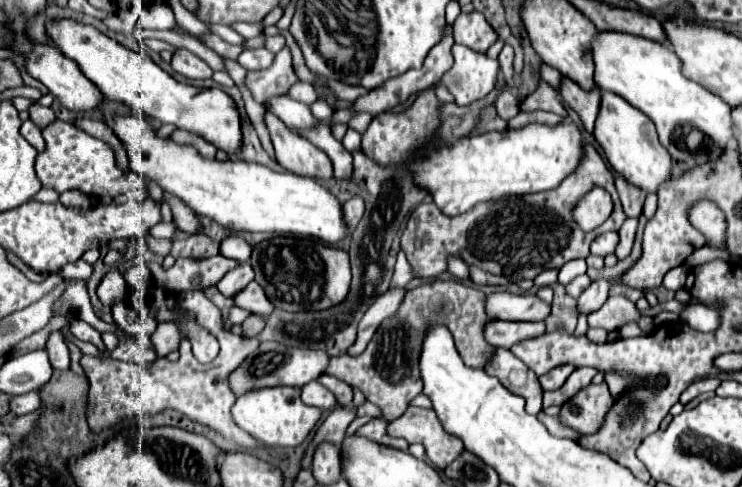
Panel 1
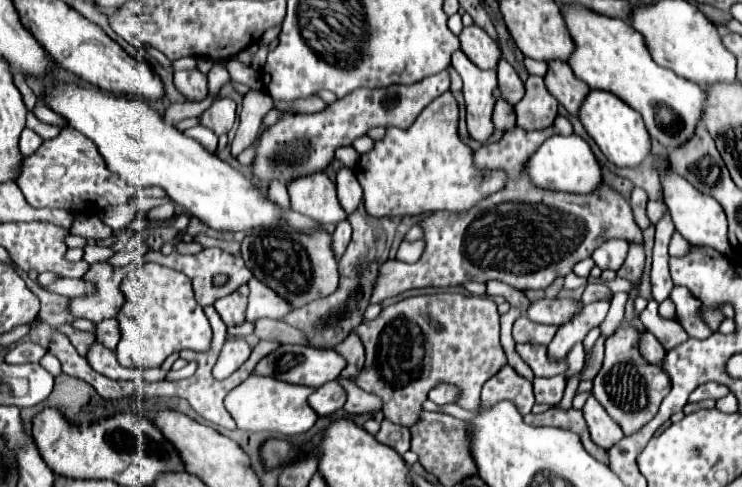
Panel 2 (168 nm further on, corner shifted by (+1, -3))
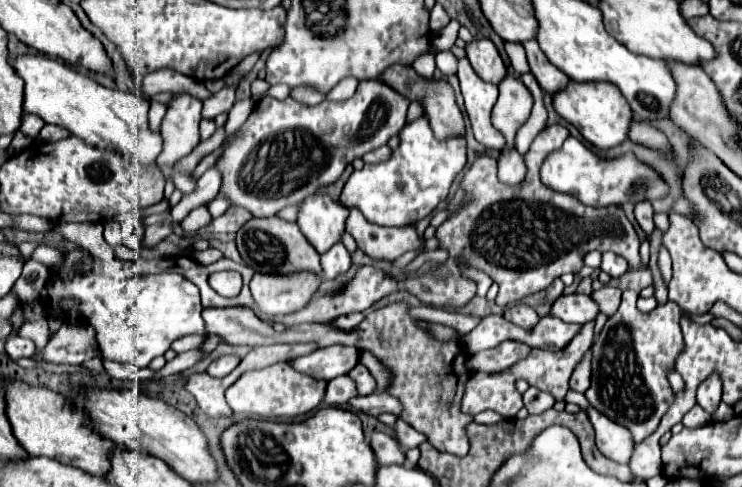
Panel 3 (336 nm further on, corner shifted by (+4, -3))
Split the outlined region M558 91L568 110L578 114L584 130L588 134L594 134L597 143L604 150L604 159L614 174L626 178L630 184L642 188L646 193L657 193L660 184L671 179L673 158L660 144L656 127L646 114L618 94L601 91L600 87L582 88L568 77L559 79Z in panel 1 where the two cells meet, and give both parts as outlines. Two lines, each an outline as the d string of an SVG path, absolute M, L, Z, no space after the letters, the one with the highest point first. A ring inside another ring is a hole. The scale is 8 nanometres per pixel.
M563 77L559 79L558 91L564 105L578 114L584 130L592 134L600 108L601 88L585 89L575 80Z
M601 91L600 108L593 134L604 150L604 159L614 174L626 178L630 184L642 188L646 193L657 193L660 184L671 179L674 161L668 150L660 144L654 123L622 96Z

